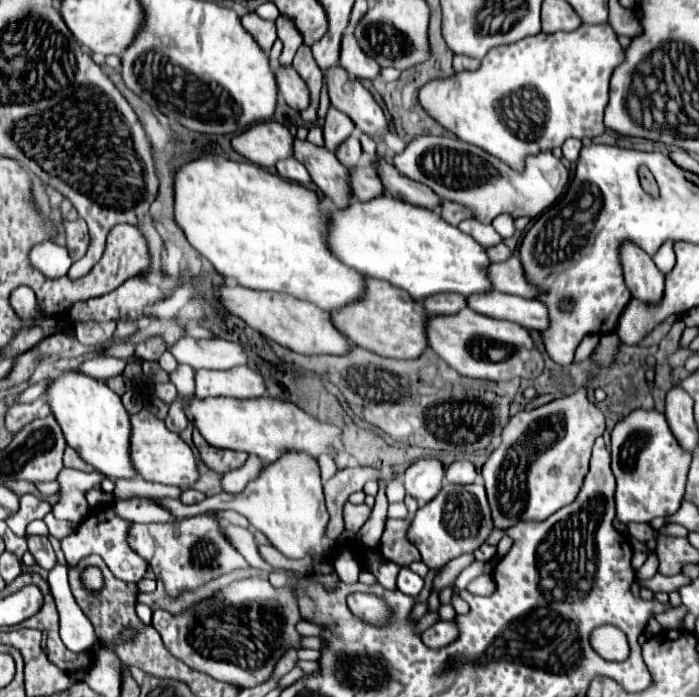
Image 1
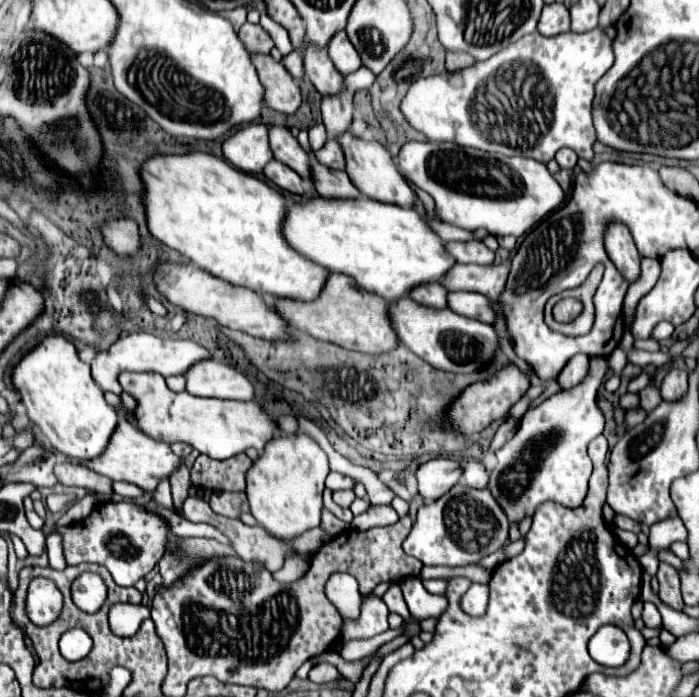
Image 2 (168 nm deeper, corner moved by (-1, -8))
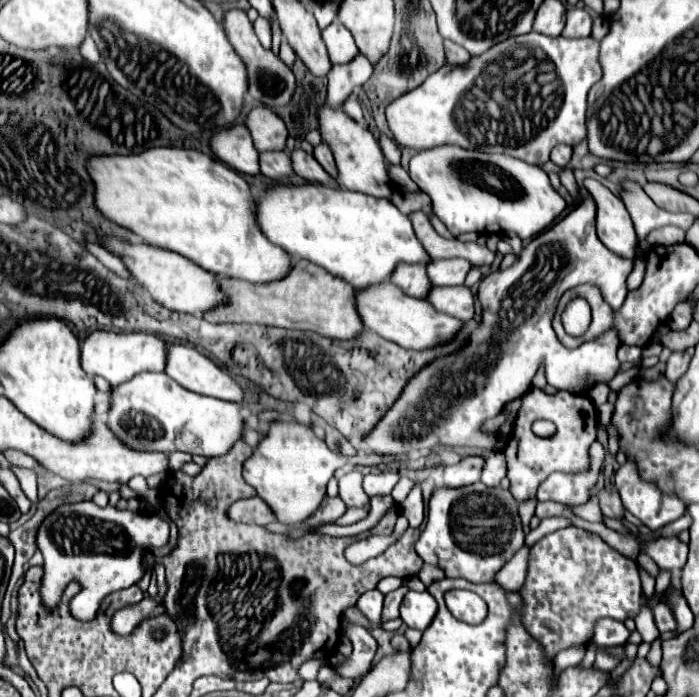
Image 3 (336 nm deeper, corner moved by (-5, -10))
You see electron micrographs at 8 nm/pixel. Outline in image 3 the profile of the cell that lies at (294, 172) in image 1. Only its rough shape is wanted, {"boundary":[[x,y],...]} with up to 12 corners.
{"boundary":[[286,151],[260,153],[260,171],[274,181],[294,175]]}

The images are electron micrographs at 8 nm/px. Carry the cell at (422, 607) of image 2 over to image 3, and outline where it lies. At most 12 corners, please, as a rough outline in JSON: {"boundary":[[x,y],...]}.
{"boundary":[[408,591],[400,619],[424,631],[438,605],[428,591]]}

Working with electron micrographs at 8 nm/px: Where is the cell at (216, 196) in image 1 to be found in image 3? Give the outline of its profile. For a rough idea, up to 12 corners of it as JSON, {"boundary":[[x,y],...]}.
{"boundary":[[196,149],[88,159],[94,205],[216,277],[290,255],[248,183]]}

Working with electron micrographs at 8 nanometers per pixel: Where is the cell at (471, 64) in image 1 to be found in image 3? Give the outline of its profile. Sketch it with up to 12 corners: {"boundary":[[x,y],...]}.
{"boundary":[[444,41],[446,63],[468,63],[470,53],[452,41]]}

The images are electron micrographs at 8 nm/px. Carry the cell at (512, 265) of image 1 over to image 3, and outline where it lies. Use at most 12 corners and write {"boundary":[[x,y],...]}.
{"boundary":[[466,259],[430,261],[434,285],[462,285],[470,263]]}

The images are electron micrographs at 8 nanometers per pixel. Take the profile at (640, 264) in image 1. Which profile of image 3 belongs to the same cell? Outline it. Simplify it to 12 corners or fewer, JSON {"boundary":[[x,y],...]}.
{"boundary":[[584,179],[596,203],[596,231],[614,253],[634,259],[638,241],[626,205],[606,185]]}

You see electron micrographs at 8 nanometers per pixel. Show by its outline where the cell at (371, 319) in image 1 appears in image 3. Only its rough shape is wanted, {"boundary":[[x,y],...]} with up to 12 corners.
{"boundary":[[300,257],[278,281],[222,277],[210,323],[352,339],[352,285]]}

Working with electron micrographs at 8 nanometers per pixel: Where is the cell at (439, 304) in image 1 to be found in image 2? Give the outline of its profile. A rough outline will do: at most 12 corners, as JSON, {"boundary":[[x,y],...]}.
{"boundary":[[424,285],[410,297],[434,309],[448,307],[448,289]]}

